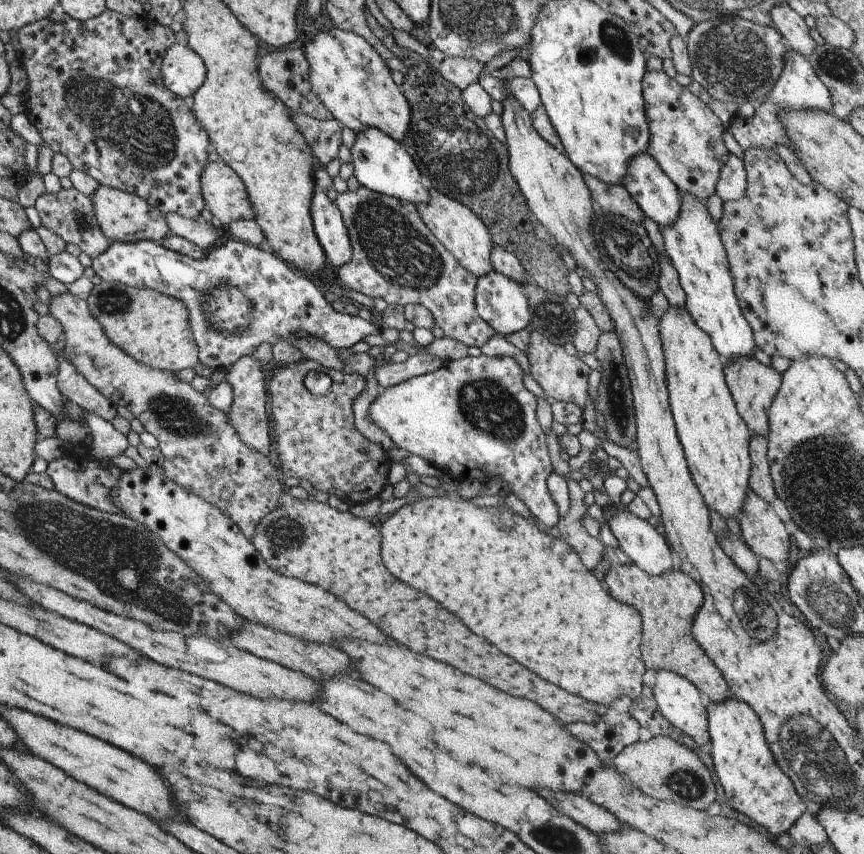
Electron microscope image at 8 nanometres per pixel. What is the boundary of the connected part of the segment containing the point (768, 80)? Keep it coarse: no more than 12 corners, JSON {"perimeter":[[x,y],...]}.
{"perimeter":[[715,15],[685,35],[719,102],[768,96],[787,50],[773,26]]}

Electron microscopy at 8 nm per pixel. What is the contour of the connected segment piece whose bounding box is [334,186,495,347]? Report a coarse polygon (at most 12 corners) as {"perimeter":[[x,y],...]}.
{"perimeter":[[359,186],[335,200],[352,257],[336,285],[422,304],[480,347],[473,276],[410,202]]}

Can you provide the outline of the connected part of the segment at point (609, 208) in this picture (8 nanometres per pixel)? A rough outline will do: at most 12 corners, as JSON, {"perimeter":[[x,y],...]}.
{"perimeter":[[586,172],[582,179],[603,213],[642,224],[642,210],[622,184]]}

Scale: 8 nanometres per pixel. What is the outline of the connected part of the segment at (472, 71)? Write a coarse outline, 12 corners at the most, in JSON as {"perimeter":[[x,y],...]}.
{"perimeter":[[446,56],[438,73],[460,91],[478,79],[477,59]]}

